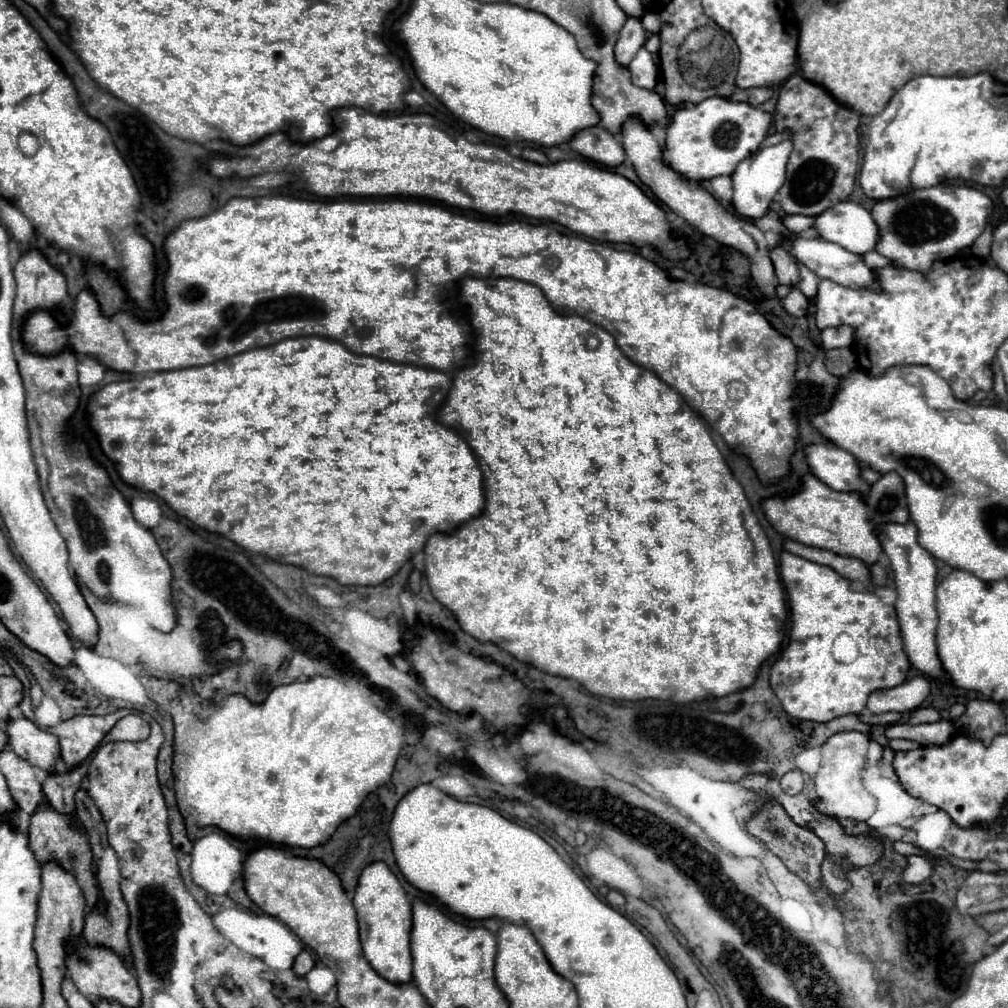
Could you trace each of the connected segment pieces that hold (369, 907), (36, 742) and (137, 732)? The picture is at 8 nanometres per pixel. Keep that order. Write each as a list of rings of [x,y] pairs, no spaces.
[[[373,862],[363,868],[355,888],[353,904],[359,918],[359,934],[367,962],[389,982],[411,982],[411,904],[405,888],[385,862]]]
[[[19,716],[5,722],[7,746],[17,756],[25,758],[29,764],[43,768],[45,772],[55,772],[55,760],[59,758],[57,736],[41,730],[33,720]]]
[[[129,714],[125,718],[121,718],[111,730],[109,736],[105,736],[105,740],[115,742],[115,740],[127,740],[127,742],[139,742],[145,740],[149,736],[149,724],[137,716],[137,714]]]

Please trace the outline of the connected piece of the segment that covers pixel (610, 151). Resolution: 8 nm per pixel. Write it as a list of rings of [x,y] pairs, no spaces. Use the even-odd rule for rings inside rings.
[[[601,126],[585,128],[575,134],[575,138],[569,142],[569,146],[579,152],[581,156],[603,164],[603,166],[619,166],[625,160],[625,150],[621,146],[621,140],[603,130]]]

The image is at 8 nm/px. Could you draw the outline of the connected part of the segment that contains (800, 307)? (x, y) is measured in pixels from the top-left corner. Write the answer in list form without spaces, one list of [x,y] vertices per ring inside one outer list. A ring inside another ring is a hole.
[[[793,288],[785,298],[783,298],[783,308],[791,314],[791,316],[805,316],[807,308],[809,308],[809,298],[803,296],[803,292],[799,288]]]

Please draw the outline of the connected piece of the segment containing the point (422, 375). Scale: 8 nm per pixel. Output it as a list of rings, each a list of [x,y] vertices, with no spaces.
[[[303,336],[287,338],[273,346],[247,350],[207,366],[157,372],[145,378],[105,384],[99,392],[93,394],[87,412],[91,428],[99,434],[103,452],[117,464],[121,478],[131,486],[157,494],[179,516],[189,518],[193,524],[209,532],[223,534],[249,552],[263,554],[283,564],[301,566],[311,574],[331,576],[343,586],[375,586],[395,576],[399,568],[413,558],[413,554],[423,550],[425,542],[433,534],[451,534],[461,524],[481,516],[485,508],[483,474],[477,458],[457,430],[445,428],[435,420],[435,414],[449,394],[451,384],[453,378],[441,370],[415,364],[395,364],[375,356],[353,354],[337,340]]]

